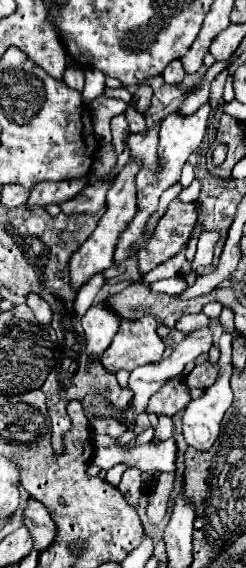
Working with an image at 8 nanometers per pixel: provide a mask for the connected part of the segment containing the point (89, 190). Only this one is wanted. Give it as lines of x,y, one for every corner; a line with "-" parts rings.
93,182
83,188
83,192
67,202
61,202
61,210
65,214
81,214
81,212
97,212
105,206
105,194
111,188
111,182

